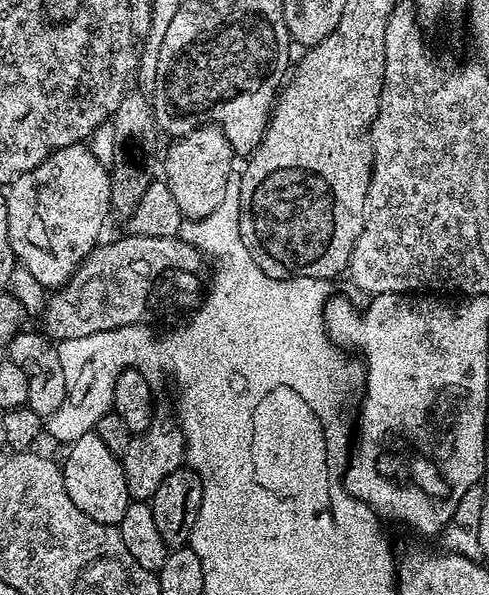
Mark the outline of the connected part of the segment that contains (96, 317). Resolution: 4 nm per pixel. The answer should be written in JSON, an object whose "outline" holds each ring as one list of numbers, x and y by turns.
{"outline":[[139,233,125,235,119,241,99,244,90,252,66,284,49,294,44,319,45,332,55,342,84,339,104,331,139,324,143,320,143,302,162,269,180,267,201,274,204,255,180,236,149,237]]}

